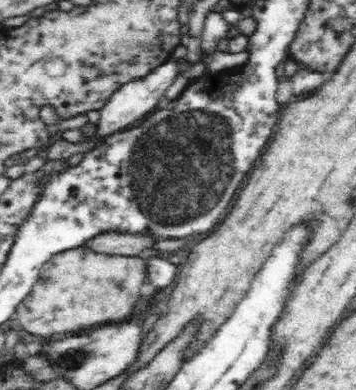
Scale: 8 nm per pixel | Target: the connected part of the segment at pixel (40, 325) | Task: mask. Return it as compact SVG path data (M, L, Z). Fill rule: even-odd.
M79 246L75 249L62 251L41 267L40 278L29 292L29 295L16 307L18 323L33 335L57 336L89 329L101 323L117 323L129 317L141 297L141 285L147 277L147 261L139 256L107 255L91 251L89 248Z

